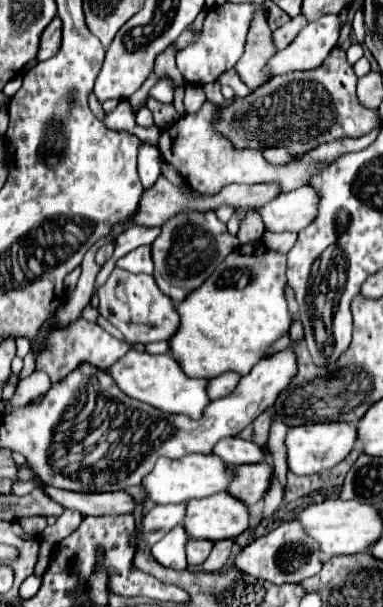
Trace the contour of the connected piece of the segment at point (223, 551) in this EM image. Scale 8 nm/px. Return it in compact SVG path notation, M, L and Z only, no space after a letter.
M221 539L221 541L217 541L215 545L213 545L213 551L211 551L211 555L207 557L207 561L203 563L203 565L199 565L199 567L189 567L189 571L219 571L225 563L227 563L227 559L229 559L229 553L231 553L231 547L233 547L233 539Z

